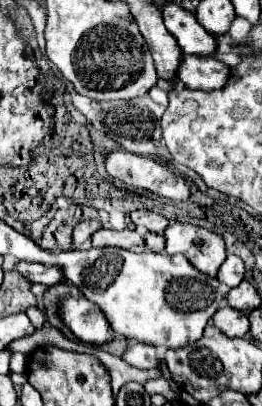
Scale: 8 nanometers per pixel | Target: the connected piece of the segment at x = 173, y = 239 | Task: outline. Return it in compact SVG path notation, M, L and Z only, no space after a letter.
M173 223L165 229L165 253L181 253L209 277L217 277L221 263L225 261L225 243L223 239L203 227Z

